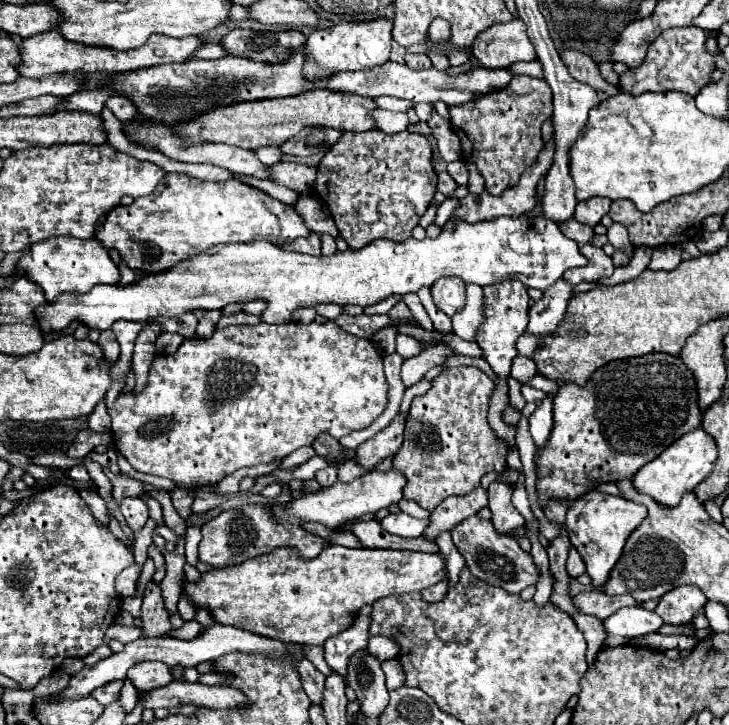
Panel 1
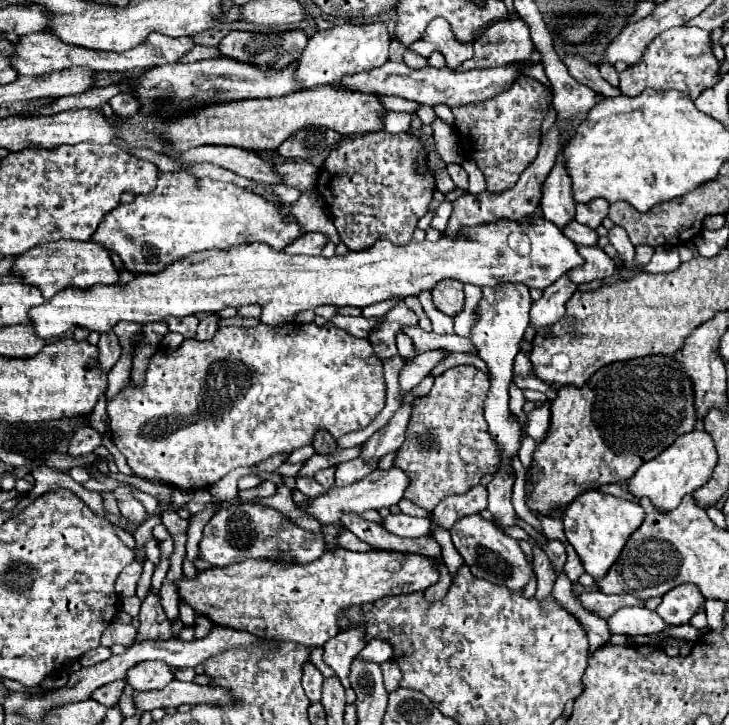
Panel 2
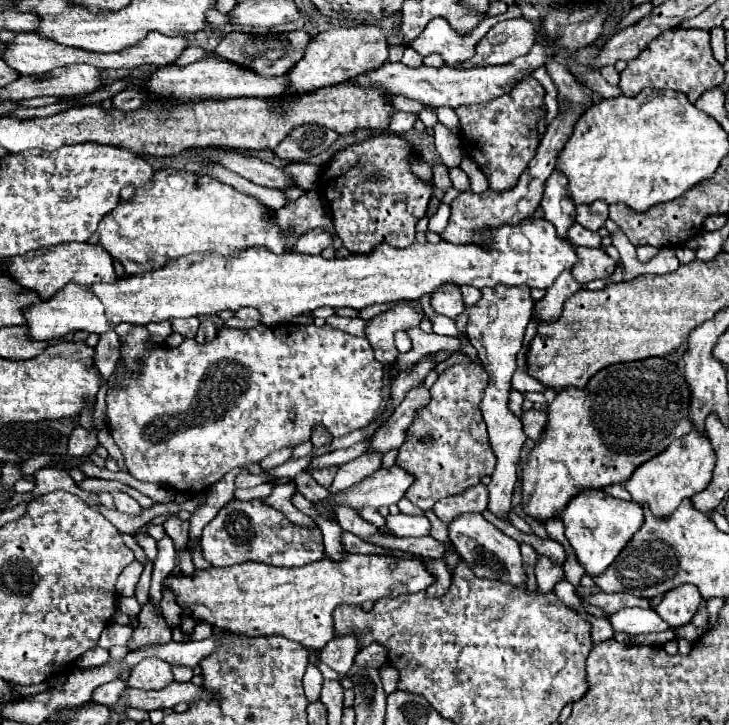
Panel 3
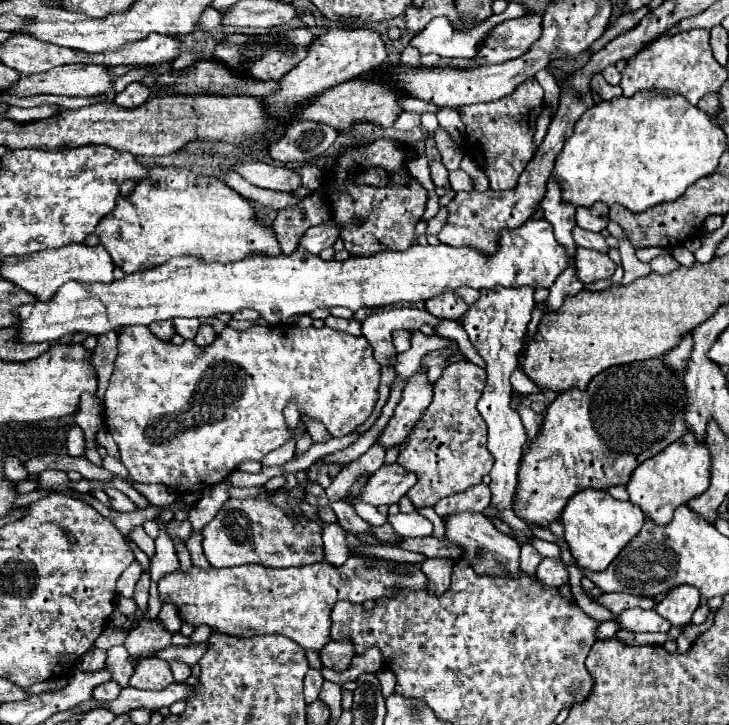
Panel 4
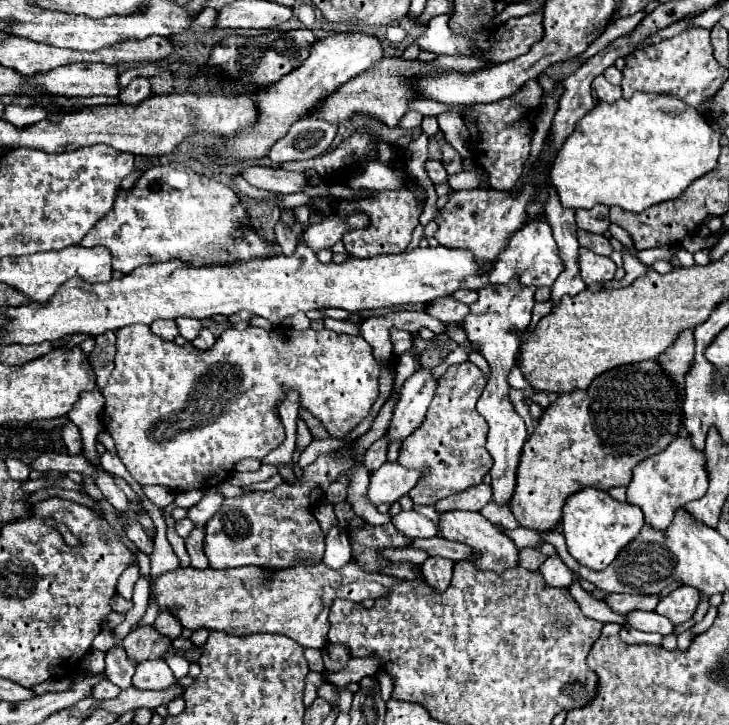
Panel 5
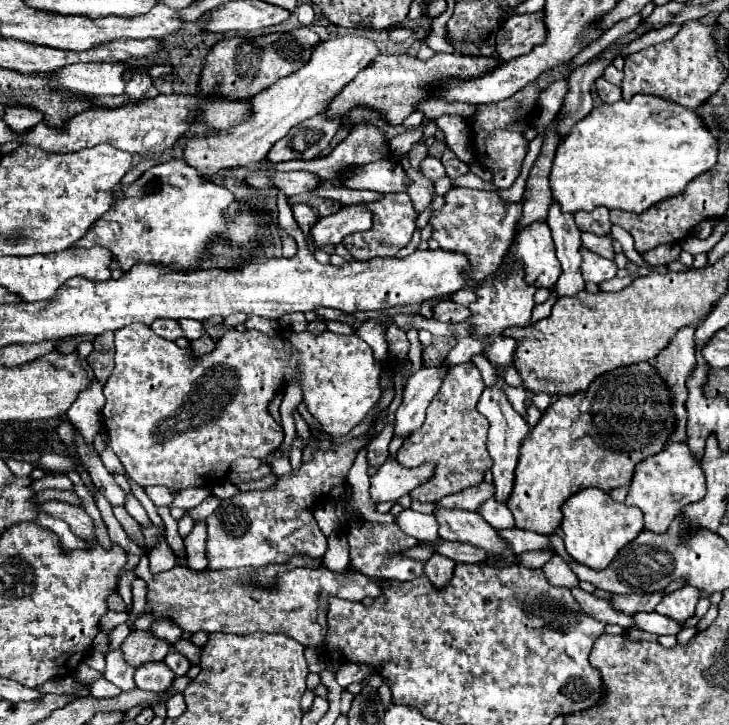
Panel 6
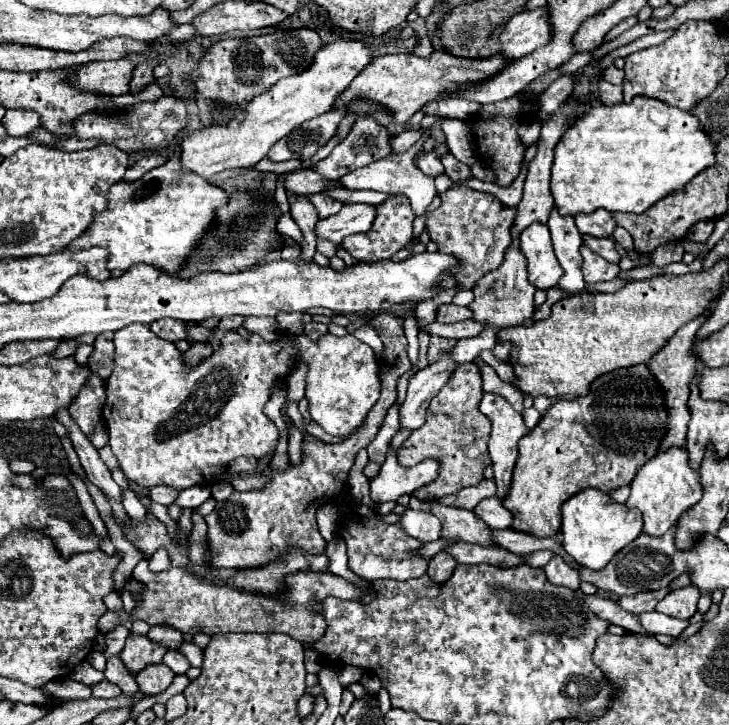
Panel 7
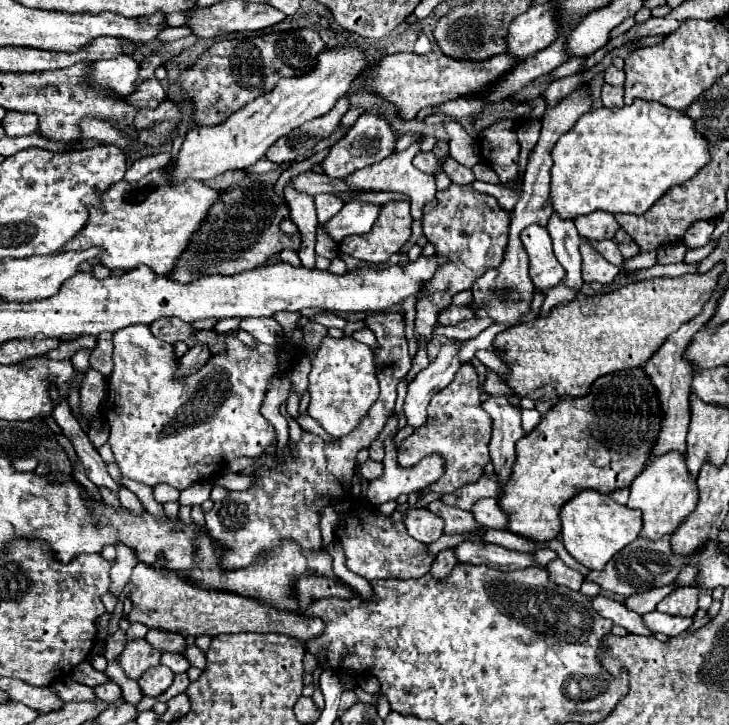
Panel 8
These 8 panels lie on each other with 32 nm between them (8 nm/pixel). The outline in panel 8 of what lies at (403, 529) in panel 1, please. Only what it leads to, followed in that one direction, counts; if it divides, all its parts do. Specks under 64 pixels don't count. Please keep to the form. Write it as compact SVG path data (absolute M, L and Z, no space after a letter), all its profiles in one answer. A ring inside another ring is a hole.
M428 508L410 510L404 524L408 528L408 534L424 544L436 542L442 536L442 528L444 528L442 518L438 518L438 514L430 512Z

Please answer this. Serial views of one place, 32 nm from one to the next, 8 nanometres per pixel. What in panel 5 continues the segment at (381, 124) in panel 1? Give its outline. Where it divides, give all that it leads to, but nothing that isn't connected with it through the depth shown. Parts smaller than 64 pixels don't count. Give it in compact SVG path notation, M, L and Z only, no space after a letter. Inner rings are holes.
M408 112L402 120L400 120L400 128L404 128L404 130L414 130L414 128L418 128L420 126L420 122L422 122L422 114L418 114L418 112Z

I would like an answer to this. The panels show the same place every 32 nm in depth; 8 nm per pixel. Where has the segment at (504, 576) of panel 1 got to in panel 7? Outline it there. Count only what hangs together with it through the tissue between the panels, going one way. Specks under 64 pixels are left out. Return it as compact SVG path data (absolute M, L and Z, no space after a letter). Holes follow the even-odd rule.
M438 500L432 502L430 512L434 512L442 520L442 536L444 538L458 538L472 544L492 546L492 530L470 510L458 510L440 504Z

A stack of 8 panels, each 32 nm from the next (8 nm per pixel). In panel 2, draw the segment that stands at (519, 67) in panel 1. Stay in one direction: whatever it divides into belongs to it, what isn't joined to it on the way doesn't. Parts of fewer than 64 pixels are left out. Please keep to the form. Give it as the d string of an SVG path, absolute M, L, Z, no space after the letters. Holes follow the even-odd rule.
M532 64L532 66L526 66L526 68L524 68L524 70L522 70L522 72L524 72L524 74L528 74L528 76L532 76L532 78L536 78L536 80L538 80L538 82L544 82L544 84L546 84L546 86L548 86L548 88L549 88L549 89L550 89L550 90L551 90L551 92L550 92L550 94L552 94L552 89L551 89L551 85L550 85L550 82L548 82L548 80L546 80L546 76L544 76L544 74L546 74L546 72L544 72L544 68L542 68L542 64Z

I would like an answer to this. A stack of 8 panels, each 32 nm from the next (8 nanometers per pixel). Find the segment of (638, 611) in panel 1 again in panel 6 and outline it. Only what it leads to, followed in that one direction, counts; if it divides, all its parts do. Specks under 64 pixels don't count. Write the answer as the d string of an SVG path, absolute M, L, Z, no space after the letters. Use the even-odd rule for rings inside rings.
M638 612L634 614L634 622L640 630L644 632L652 632L652 634L678 634L682 630L684 624L668 618L668 616L662 616L658 612Z

